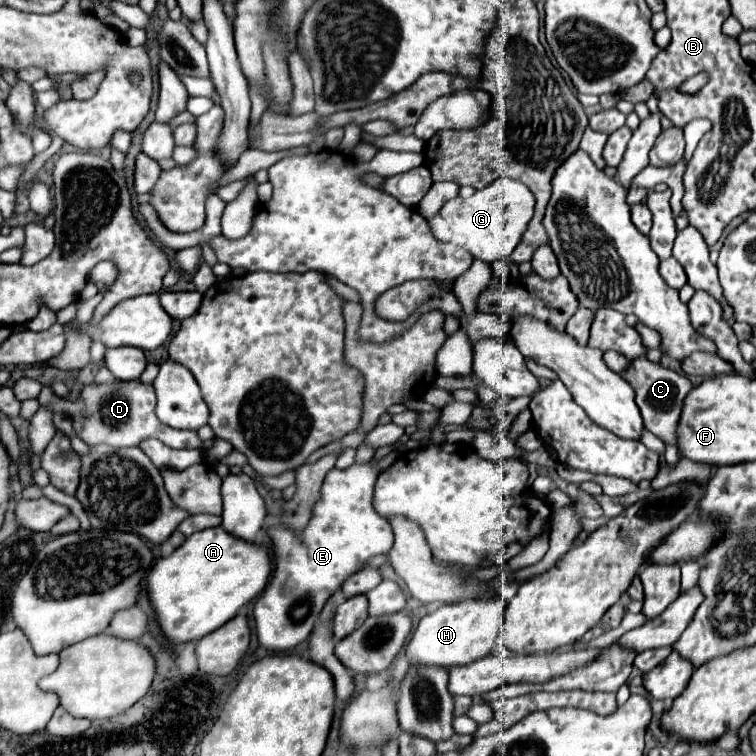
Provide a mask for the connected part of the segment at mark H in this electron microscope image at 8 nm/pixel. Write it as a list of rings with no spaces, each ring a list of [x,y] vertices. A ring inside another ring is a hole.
[[[496,597],[496,599],[472,599],[464,603],[452,603],[452,605],[442,605],[434,613],[426,615],[410,643],[406,645],[406,661],[408,665],[424,665],[424,667],[442,667],[450,669],[456,665],[468,665],[476,659],[482,659],[490,655],[494,649],[494,641],[498,637],[500,625],[504,621],[504,609],[506,609],[506,599]]]

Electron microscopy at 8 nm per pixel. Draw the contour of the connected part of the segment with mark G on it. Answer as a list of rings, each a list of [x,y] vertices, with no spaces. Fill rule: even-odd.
[[[500,177],[492,185],[476,191],[472,197],[464,199],[462,207],[452,219],[452,239],[456,247],[464,247],[476,259],[484,263],[494,263],[498,259],[510,257],[518,245],[530,217],[534,213],[534,195],[520,181]]]

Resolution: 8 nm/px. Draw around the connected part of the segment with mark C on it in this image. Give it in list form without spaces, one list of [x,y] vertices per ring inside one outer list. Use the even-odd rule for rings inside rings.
[[[646,357],[632,359],[620,375],[624,375],[624,379],[628,379],[632,389],[636,391],[636,405],[640,407],[646,429],[650,433],[654,433],[656,437],[660,437],[664,443],[670,443],[676,447],[676,423],[680,421],[680,411],[682,411],[684,399],[692,391],[690,379],[686,375],[666,369],[660,363],[654,363]]]

